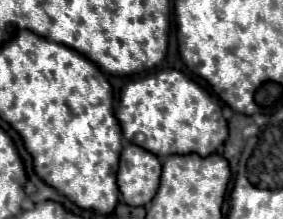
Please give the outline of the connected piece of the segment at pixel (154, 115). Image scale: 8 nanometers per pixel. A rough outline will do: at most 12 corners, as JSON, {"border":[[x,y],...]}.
{"border":[[179,70],[129,82],[125,140],[163,158],[227,138],[213,96]]}

